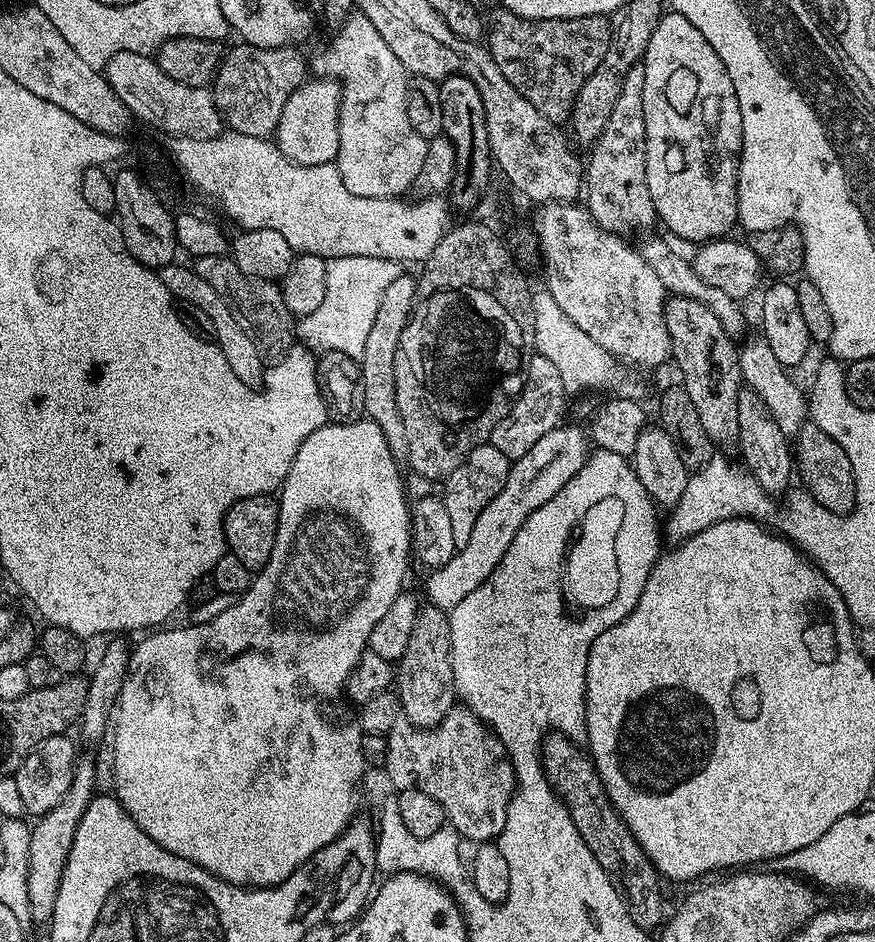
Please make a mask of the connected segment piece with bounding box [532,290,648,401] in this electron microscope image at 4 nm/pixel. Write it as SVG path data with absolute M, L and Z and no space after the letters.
M540 290L532 297L532 316L534 318L534 334L536 335L535 351L544 355L556 365L567 393L574 395L588 394L590 390L602 390L617 399L639 400L645 399L648 384L641 371L620 361L616 356L590 338L586 330L580 330L571 318L564 313L562 306L554 302L554 298L547 290Z

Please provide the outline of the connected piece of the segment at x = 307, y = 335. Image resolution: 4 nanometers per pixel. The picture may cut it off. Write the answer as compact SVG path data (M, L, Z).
M343 256L328 260L326 270L326 294L319 304L318 310L314 310L308 316L303 317L298 324L298 336L305 345L311 348L313 353L323 354L337 352L357 358L366 350L366 338L370 334L370 326L374 326L374 318L378 314L378 306L382 303L382 293L394 282L394 278L402 275L402 264L398 260L386 258L366 258L365 256Z

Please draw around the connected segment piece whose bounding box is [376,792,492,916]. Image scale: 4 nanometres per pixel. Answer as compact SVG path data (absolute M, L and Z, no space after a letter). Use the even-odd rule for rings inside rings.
M389 792L380 804L380 824L377 823L376 833L376 867L384 874L392 875L398 872L414 872L421 876L428 876L438 880L441 885L453 896L464 916L480 916L484 908L489 908L492 902L487 901L472 882L471 873L467 865L462 864L458 852L459 841L442 840L443 835L436 833L428 838L418 839L410 830L399 813L398 794ZM468 904L472 904L472 912L468 911Z

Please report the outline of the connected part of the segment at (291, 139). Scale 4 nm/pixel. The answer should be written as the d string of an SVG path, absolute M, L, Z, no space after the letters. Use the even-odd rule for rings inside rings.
M312 78L300 85L286 106L274 133L274 143L286 158L302 166L331 164L338 154L338 128L340 126L340 86L331 78Z

